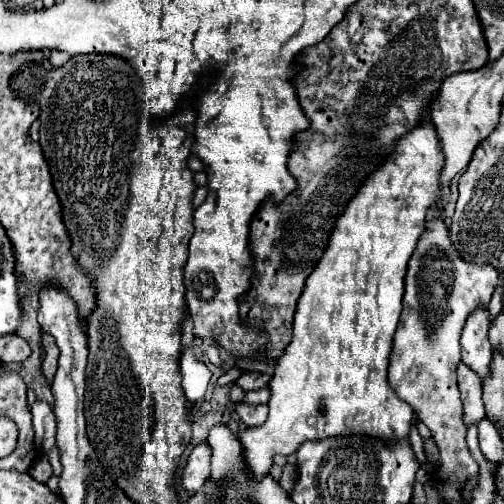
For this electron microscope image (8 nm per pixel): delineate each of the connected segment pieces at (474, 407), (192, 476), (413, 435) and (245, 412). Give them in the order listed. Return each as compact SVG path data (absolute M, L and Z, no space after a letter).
M463 362L457 368L457 378L459 378L461 400L463 400L463 406L465 406L463 422L467 426L477 424L485 416L485 408L483 408L483 400L481 400L481 378L477 376L477 372L473 372Z
M201 442L193 448L187 468L183 470L183 486L187 492L195 494L203 488L203 484L209 480L209 466L211 466L211 446L207 442Z
M412 424L410 434L409 434L409 440L411 442L413 451L416 455L416 458L420 464L420 466L424 466L424 464L427 462L426 453L424 449L424 444L421 436L419 435L419 432L415 426L415 424Z
M237 404L235 412L239 414L239 418L243 420L245 426L255 428L261 426L267 420L267 404L259 404L259 406L249 406L249 404Z

